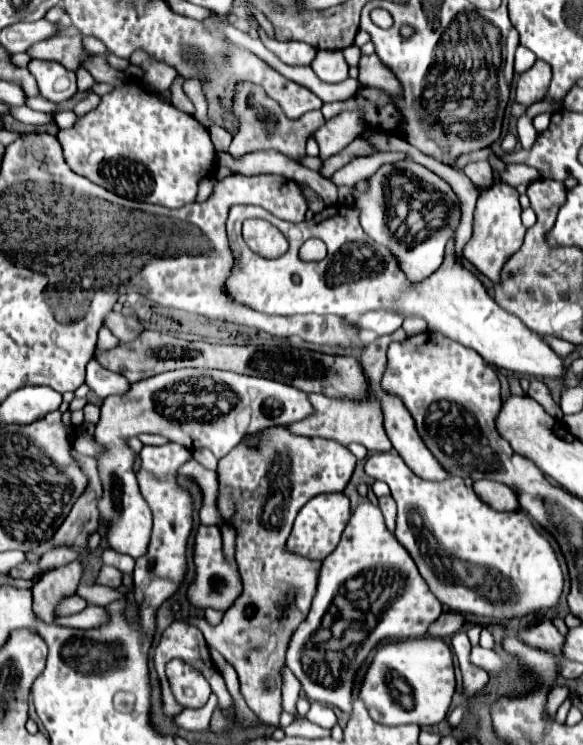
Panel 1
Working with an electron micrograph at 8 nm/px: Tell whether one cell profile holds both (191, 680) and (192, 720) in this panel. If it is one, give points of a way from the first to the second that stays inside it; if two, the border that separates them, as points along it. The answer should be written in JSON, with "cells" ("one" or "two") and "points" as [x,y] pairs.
{"cells":"two","points":[[183,709],[201,709],[209,701],[212,692]]}

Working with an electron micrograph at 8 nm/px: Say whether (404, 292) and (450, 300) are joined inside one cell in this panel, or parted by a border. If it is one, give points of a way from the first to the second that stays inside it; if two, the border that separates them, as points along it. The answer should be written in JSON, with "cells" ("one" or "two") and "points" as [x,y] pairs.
{"cells":"one","points":[[427,302]]}

